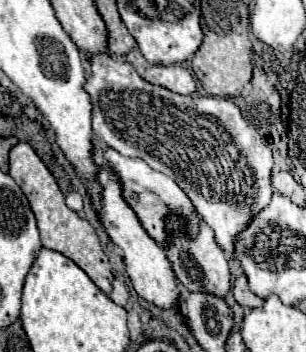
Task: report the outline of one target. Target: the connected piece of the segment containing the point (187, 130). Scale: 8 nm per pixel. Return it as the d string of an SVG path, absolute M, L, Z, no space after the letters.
M108 52L94 54L88 60L90 74L84 84L84 90L92 100L92 128L94 134L110 148L118 150L130 158L142 158L152 170L158 170L170 178L184 190L184 194L194 202L198 214L208 222L214 230L216 242L220 248L232 256L234 238L240 230L246 228L250 218L260 212L272 196L270 170L272 170L272 152L266 146L264 136L248 124L238 106L228 98L218 96L182 96L166 90L162 86L154 86L138 76L130 62L122 58L114 58Z

